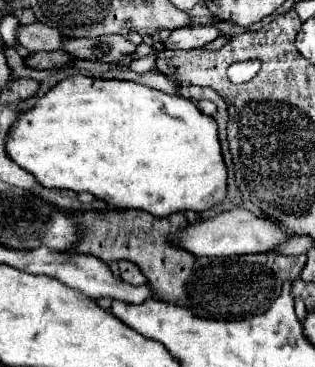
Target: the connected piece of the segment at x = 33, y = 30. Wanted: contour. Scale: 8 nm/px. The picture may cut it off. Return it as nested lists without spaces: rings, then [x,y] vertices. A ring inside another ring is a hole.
[[[32,23],[32,25],[22,25],[16,31],[16,41],[30,53],[36,51],[56,51],[56,45],[64,41],[64,35],[60,31],[44,25],[44,23]]]

